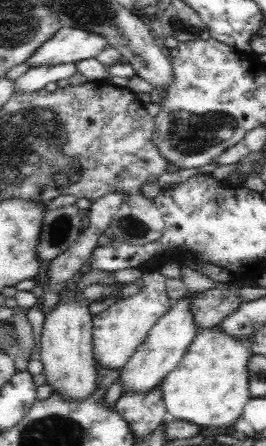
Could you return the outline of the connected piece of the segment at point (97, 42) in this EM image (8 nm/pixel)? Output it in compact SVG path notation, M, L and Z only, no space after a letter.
M61 27L27 59L30 68L40 65L66 65L95 58L108 47L107 38L91 30Z

